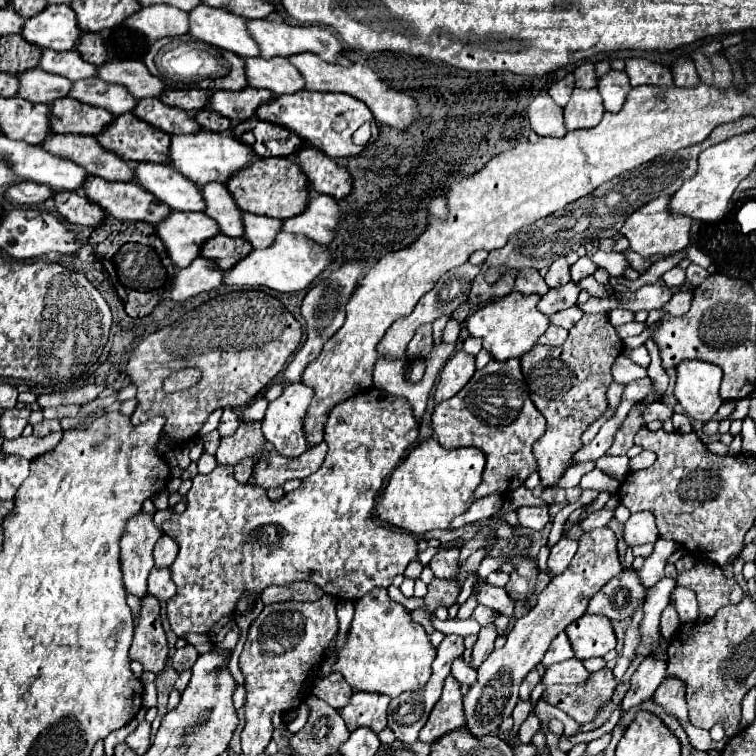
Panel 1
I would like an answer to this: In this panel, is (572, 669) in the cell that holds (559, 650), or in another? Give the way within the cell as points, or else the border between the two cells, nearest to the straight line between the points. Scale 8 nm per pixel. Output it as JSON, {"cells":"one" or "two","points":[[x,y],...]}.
{"cells":"two","points":[[545,668],[550,667],[550,665],[555,665],[556,663],[561,663],[562,661],[567,661],[568,659],[574,657]]}

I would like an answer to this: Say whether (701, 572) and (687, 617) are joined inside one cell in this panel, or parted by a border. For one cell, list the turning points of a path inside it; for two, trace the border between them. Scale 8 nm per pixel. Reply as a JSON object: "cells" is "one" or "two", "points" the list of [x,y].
{"cells":"two","points":[[677,586],[690,588],[696,594],[697,602],[699,605],[699,620]]}

